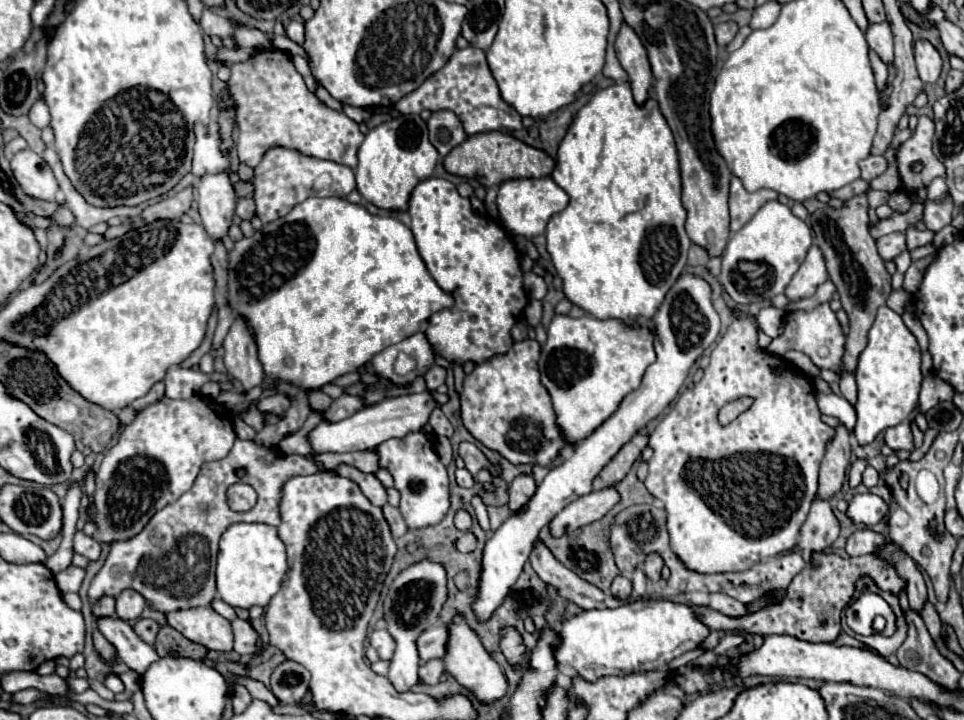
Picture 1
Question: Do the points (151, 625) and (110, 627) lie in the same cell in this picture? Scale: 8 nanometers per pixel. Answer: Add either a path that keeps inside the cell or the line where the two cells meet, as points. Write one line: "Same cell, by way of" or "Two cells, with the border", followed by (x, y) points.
Two cells, with the border (133, 624), (135, 634), (143, 642), (148, 642), (151, 646), (154, 646)

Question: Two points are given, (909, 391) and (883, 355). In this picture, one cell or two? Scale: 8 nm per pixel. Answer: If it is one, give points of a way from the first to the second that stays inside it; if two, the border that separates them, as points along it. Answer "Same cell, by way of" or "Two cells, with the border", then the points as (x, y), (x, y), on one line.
Same cell, by way of (911, 385), (893, 376)

